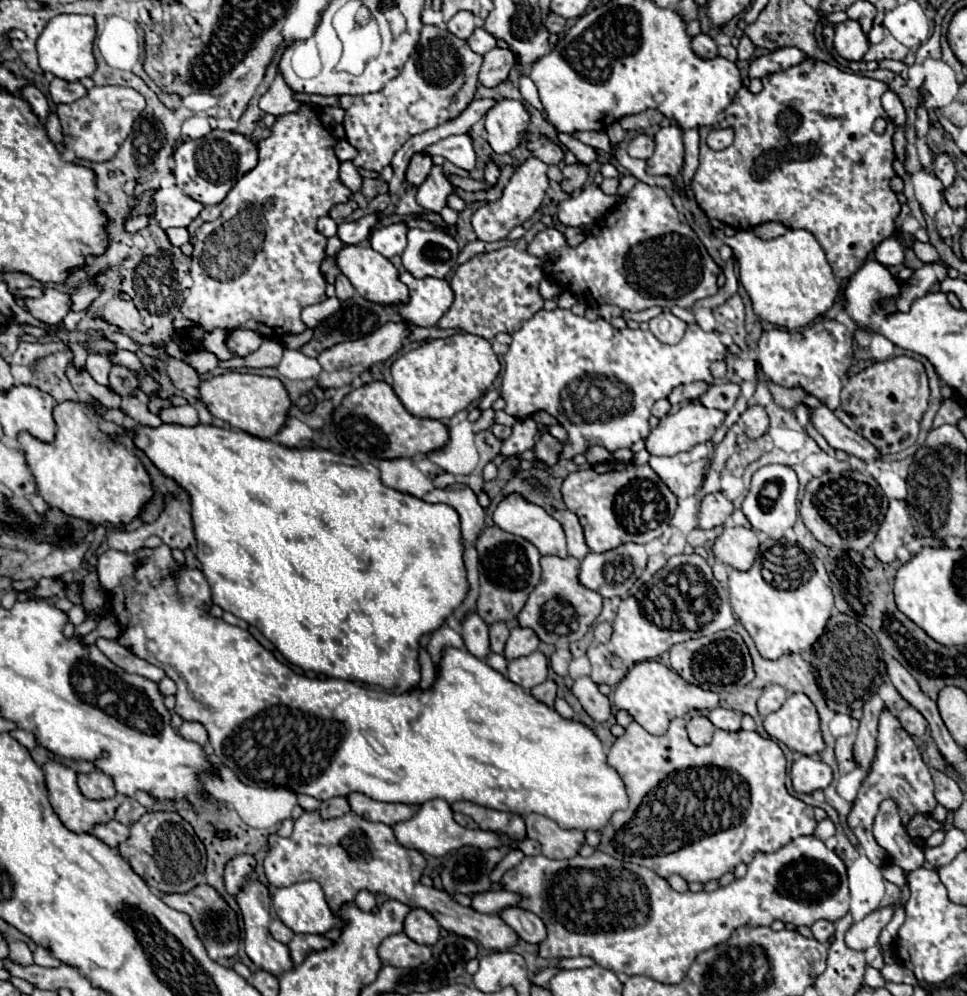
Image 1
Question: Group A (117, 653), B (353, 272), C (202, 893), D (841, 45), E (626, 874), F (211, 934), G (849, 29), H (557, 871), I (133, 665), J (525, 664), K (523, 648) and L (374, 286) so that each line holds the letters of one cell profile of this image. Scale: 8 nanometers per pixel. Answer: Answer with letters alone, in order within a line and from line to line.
A I
B L
C F
D G
E H
J
K

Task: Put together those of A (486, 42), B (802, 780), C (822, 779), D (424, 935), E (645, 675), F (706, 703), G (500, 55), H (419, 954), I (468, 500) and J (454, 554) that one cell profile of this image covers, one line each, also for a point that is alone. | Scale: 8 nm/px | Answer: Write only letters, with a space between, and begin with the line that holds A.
A
B C
D
E F
G
H
I
J

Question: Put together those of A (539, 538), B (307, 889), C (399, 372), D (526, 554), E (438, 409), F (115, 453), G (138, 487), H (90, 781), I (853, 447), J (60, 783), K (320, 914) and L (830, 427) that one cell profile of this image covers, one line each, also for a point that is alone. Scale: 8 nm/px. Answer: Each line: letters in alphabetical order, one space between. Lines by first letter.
A
B K
C E
D
F G
H
I L
J

